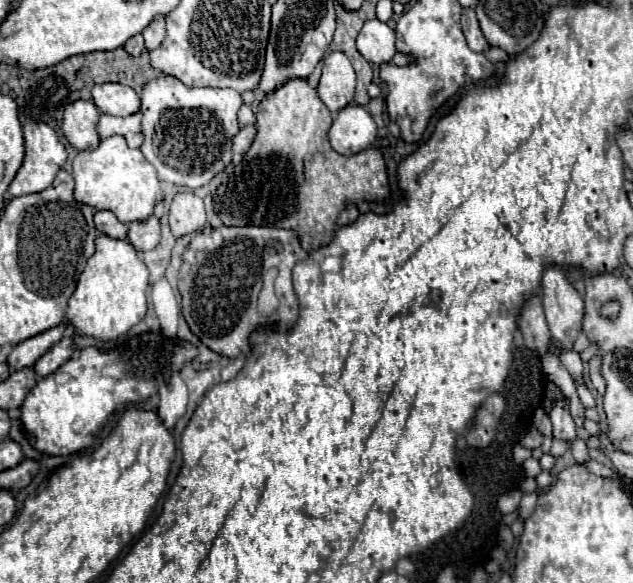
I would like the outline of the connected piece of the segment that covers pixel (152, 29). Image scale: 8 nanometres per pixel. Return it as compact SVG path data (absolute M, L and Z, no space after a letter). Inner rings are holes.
M157 19L157 23L151 23L145 31L143 31L143 37L145 37L145 47L147 51L153 51L157 49L163 39L165 39L165 19Z

